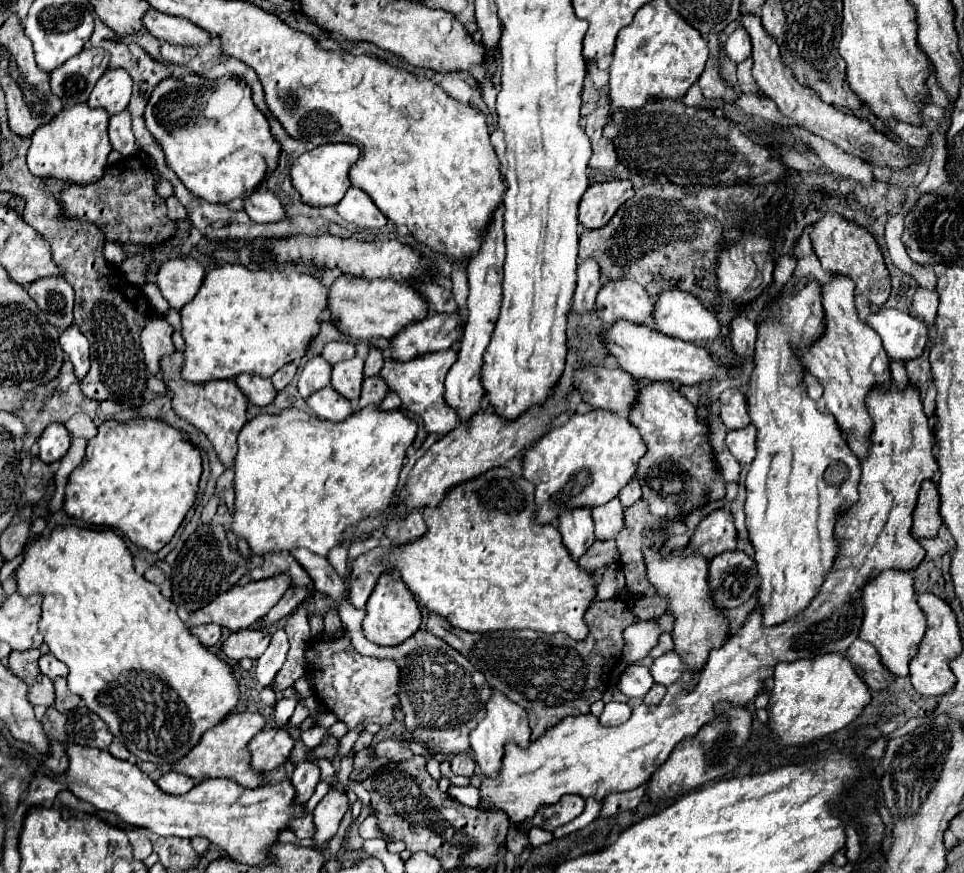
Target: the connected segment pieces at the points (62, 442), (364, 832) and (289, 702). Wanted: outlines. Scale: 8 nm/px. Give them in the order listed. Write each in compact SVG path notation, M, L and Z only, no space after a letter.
M60 423L48 425L46 431L42 433L42 437L38 439L40 461L44 461L48 465L60 461L66 455L68 447L70 447L70 441L72 441L72 437L70 437L70 433L66 431L64 425L60 425Z
M368 815L366 819L364 819L364 823L360 825L360 837L362 839L376 839L376 837L380 837L380 839L384 839L384 841L390 841L390 837L382 837L382 831L378 829L378 821L376 821L376 817L374 815Z
M290 697L290 699L280 699L278 703L276 703L276 723L278 725L286 725L288 723L288 719L292 717L292 713L294 713L294 709L296 709L296 699L294 697Z

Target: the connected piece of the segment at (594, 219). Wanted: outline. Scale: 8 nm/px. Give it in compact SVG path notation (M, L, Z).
M610 179L604 183L590 185L580 201L580 225L584 225L586 229L600 229L632 195L634 189L630 181Z

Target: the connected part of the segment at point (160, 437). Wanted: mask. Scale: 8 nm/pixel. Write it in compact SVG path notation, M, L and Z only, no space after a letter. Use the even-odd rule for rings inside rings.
M132 419L126 423L104 421L98 427L98 435L88 441L84 461L68 477L62 509L68 517L82 519L88 525L118 529L134 545L156 553L174 537L188 509L194 505L200 473L200 451L188 441L186 433L170 427L168 423L156 419Z

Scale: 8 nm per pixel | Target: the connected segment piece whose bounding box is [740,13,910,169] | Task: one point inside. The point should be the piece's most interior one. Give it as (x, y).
(798, 102)

